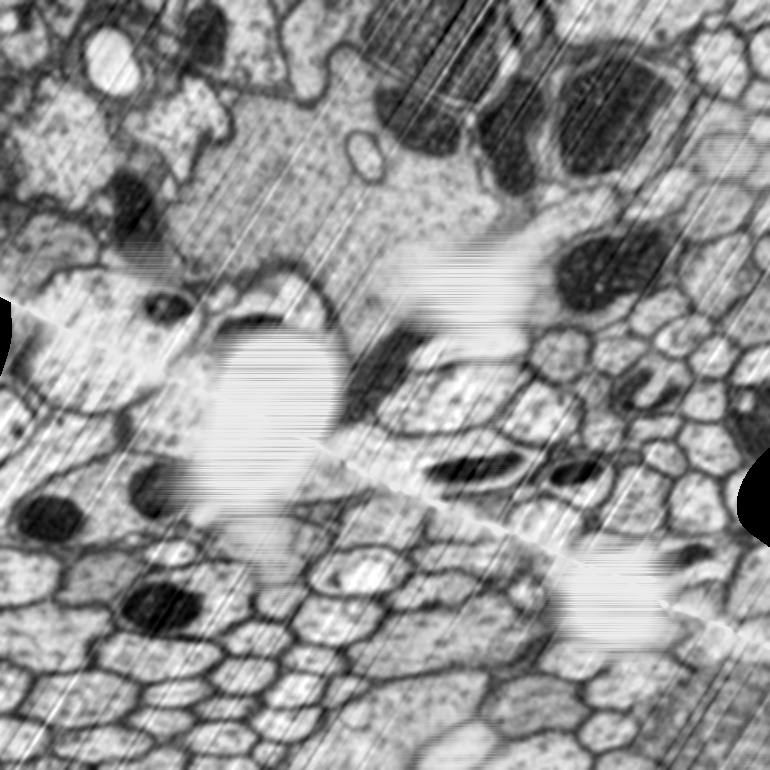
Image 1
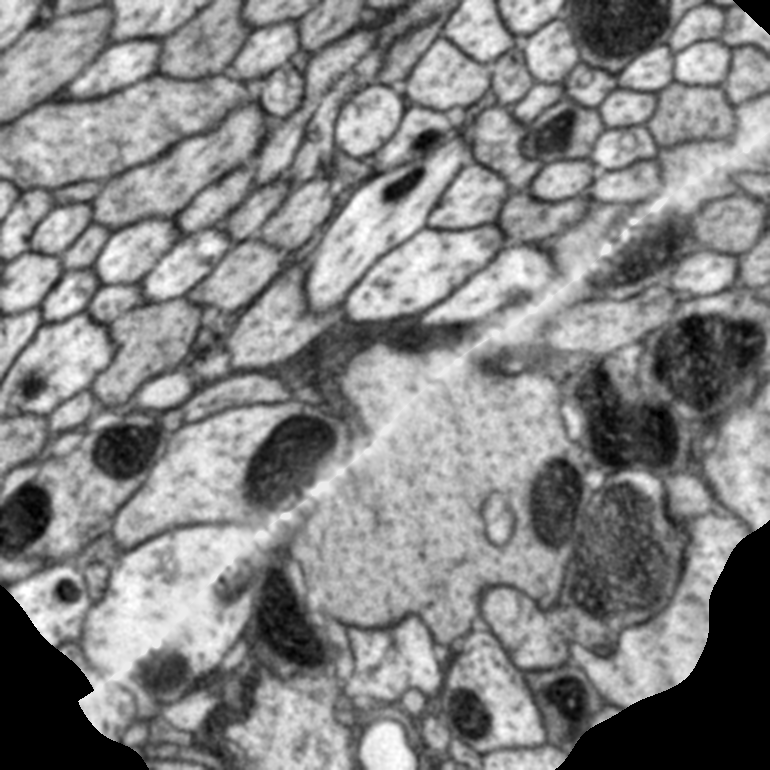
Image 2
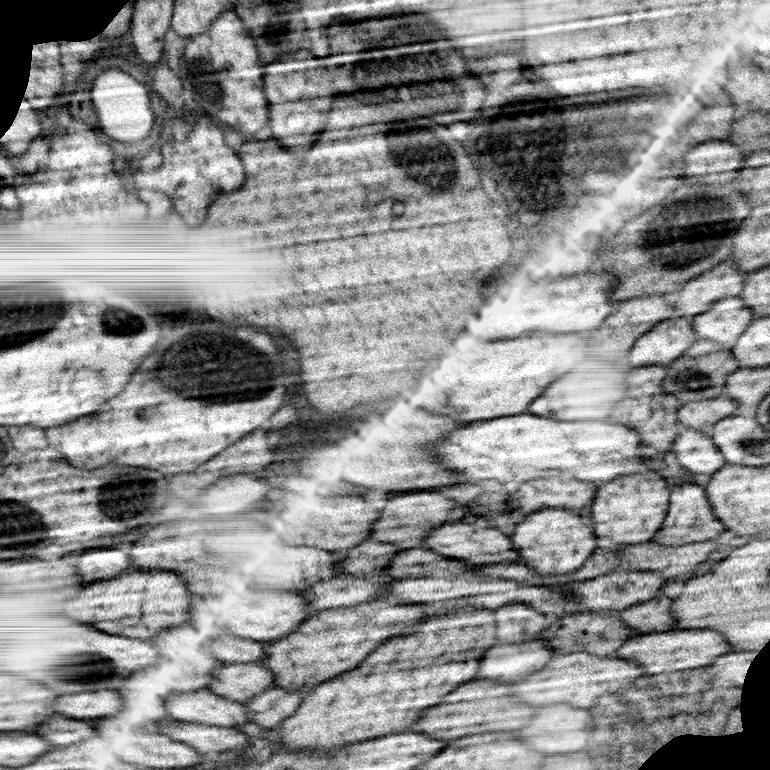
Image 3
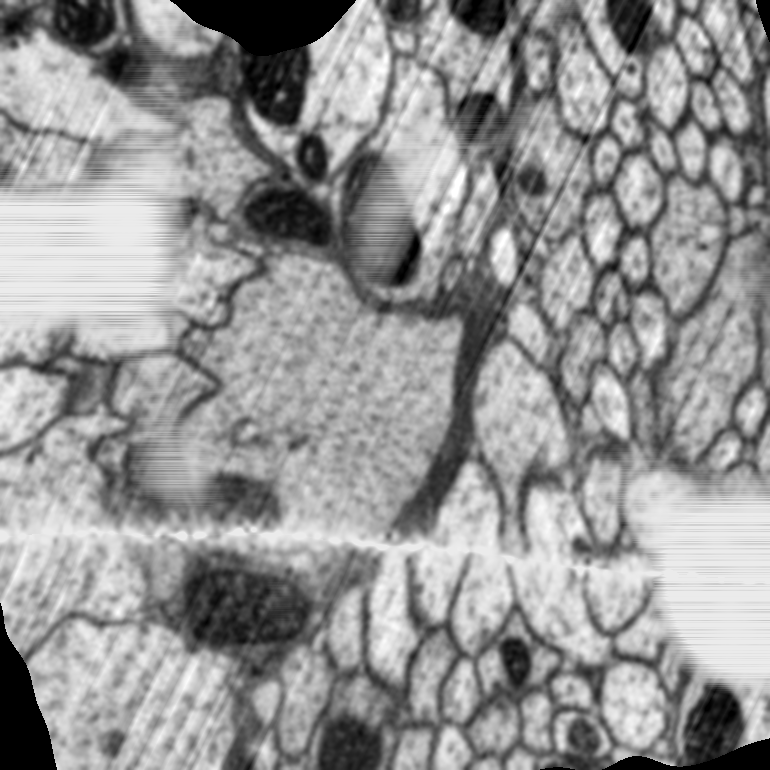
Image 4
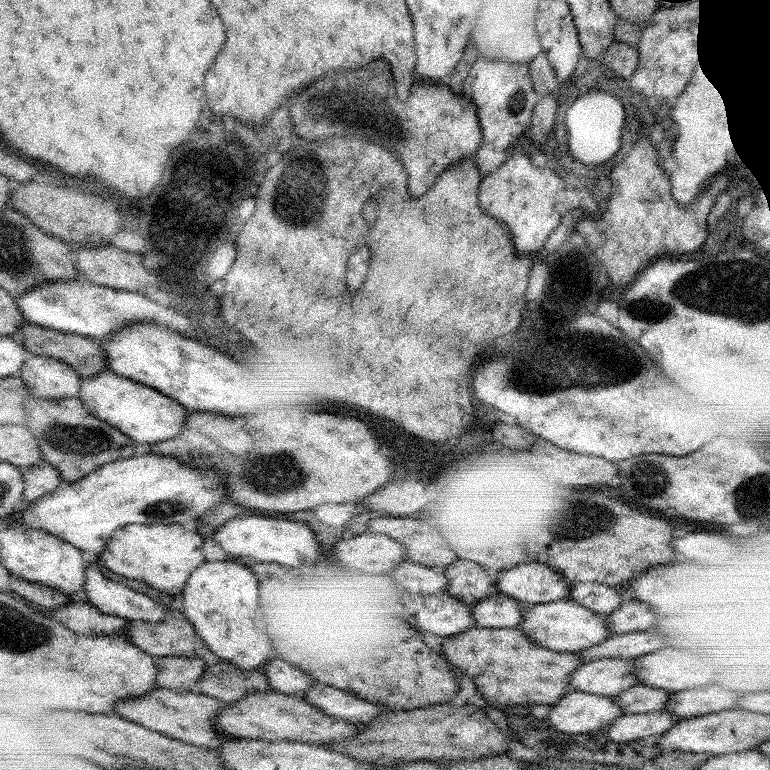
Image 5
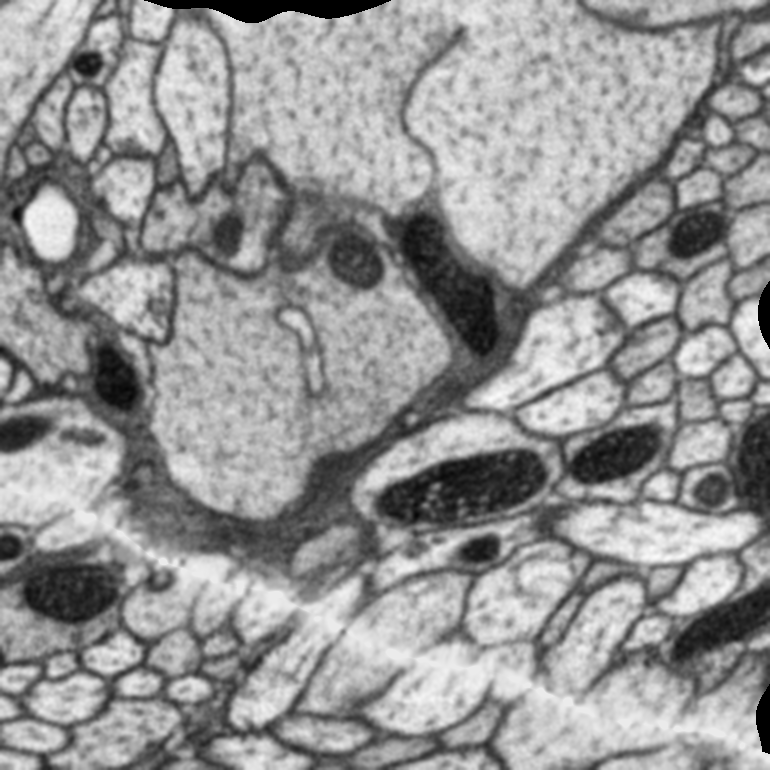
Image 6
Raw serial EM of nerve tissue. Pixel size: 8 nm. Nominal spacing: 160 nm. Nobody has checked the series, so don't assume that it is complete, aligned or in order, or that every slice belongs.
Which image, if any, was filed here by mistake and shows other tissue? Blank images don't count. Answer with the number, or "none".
none

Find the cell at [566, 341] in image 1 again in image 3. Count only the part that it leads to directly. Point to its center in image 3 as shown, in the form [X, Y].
[633, 318]

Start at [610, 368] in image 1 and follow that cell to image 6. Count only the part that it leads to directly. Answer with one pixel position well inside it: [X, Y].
[657, 385]

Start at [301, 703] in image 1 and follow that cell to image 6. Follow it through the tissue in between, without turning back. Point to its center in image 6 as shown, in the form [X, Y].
[25, 734]

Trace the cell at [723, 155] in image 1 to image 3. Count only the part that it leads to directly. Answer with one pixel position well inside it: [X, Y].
[756, 129]

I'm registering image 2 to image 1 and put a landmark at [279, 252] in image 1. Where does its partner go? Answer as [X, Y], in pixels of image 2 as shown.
[373, 520]

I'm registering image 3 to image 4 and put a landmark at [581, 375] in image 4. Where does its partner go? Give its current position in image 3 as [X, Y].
[400, 516]

